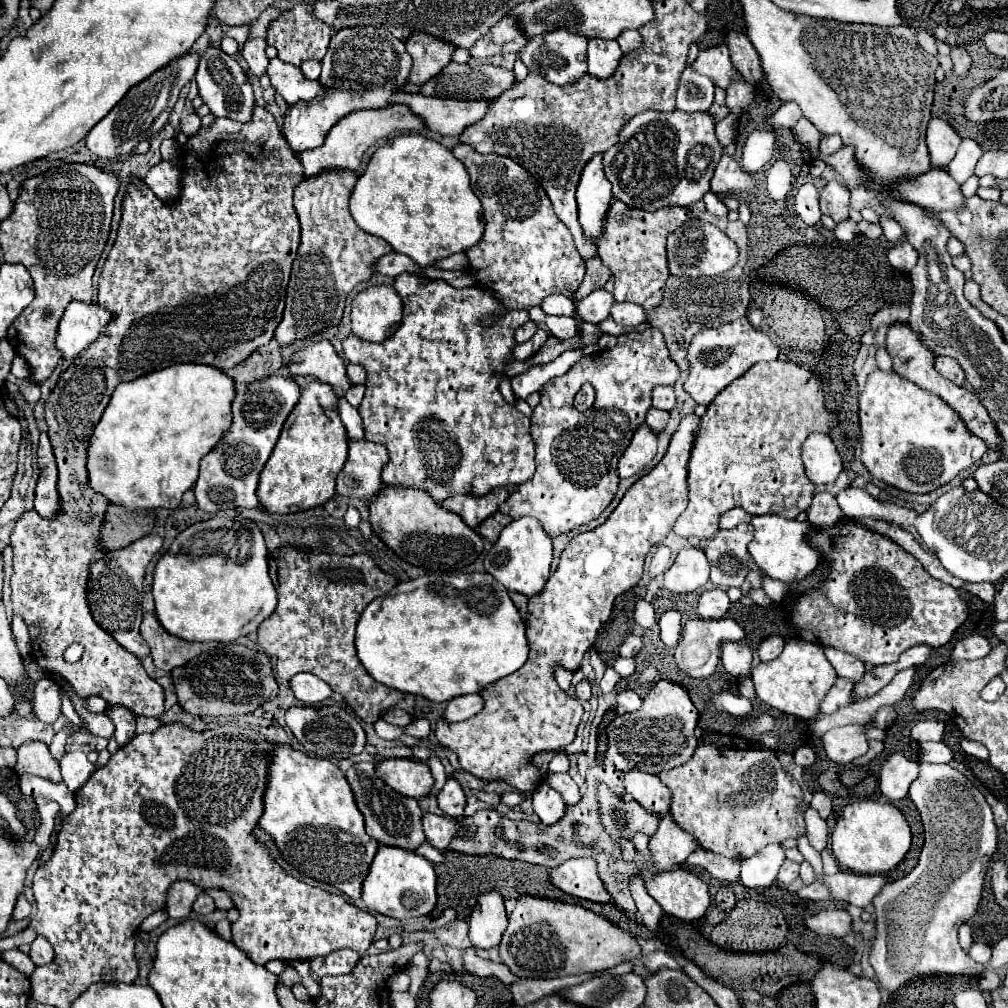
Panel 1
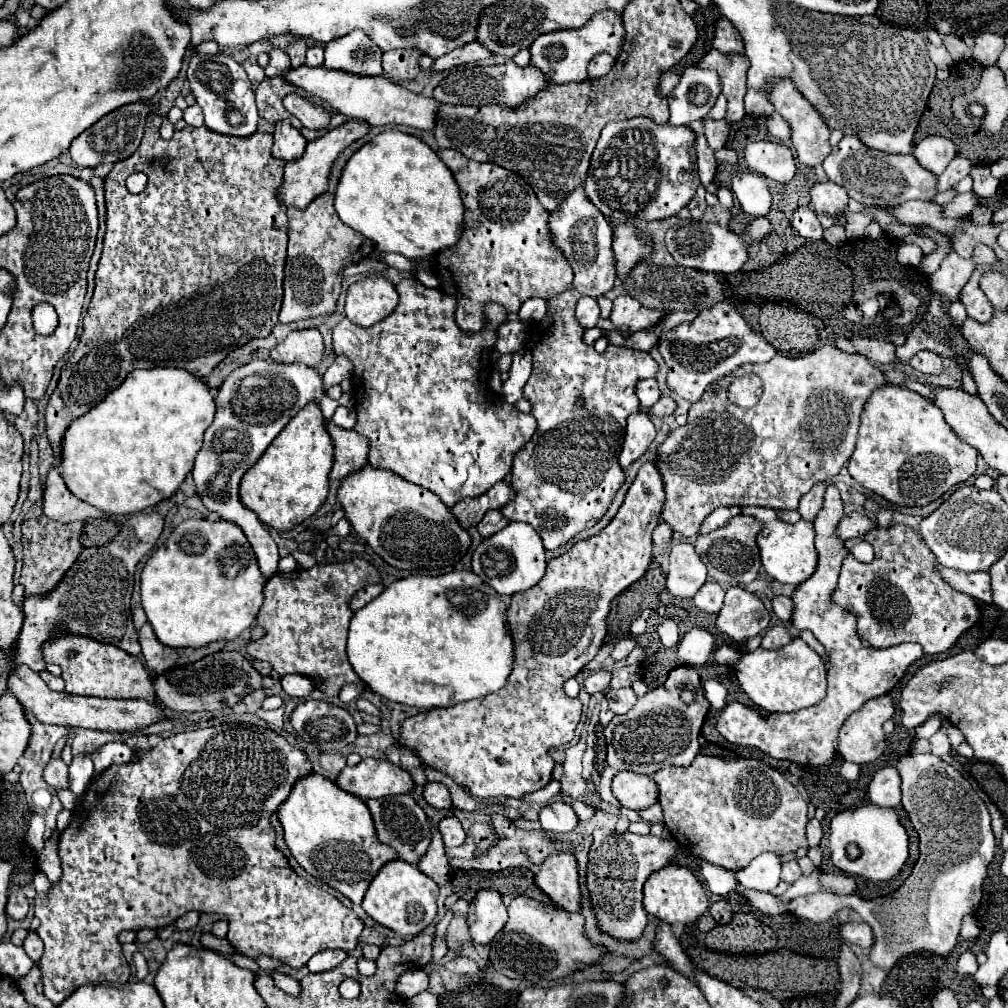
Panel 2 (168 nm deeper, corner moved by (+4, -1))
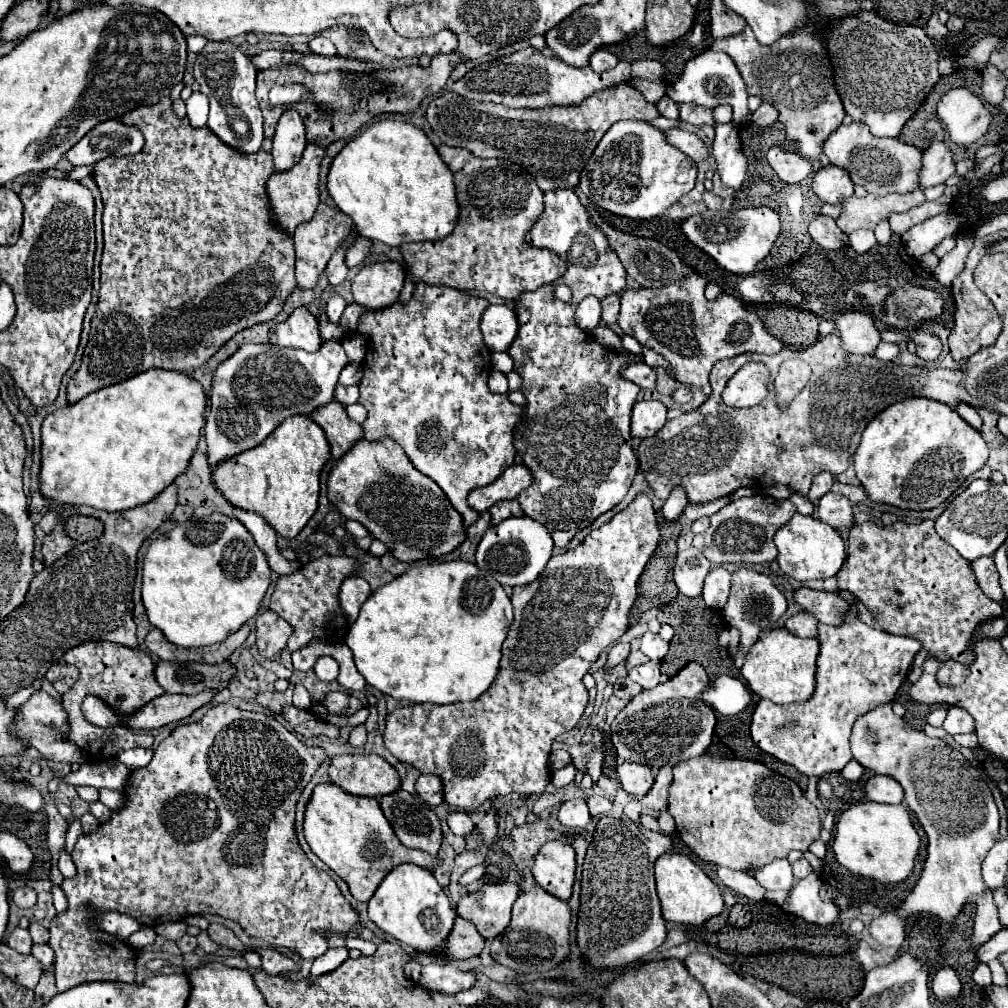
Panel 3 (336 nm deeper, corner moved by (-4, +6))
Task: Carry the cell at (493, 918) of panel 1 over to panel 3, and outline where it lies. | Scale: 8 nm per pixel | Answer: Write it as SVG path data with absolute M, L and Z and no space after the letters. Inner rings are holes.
M510 881L482 885L476 893L462 897L456 911L460 917L470 919L484 939L492 941L508 927L518 891L518 885Z

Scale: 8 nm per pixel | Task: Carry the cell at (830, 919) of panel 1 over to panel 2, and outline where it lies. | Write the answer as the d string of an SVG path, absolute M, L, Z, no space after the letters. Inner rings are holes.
M848 922L842 928L838 928L838 934L860 948L872 948L874 944L872 928L866 922Z

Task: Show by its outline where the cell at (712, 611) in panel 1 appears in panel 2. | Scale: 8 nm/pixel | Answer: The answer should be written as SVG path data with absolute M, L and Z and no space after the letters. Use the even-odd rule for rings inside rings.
M708 580L694 596L694 604L696 608L700 608L702 612L710 612L716 614L720 610L720 606L724 604L724 588L712 580Z

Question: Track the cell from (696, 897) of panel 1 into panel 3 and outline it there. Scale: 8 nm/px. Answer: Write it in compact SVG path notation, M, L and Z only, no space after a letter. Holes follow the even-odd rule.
M662 855L654 867L656 875L656 889L662 903L662 915L666 921L672 923L686 923L686 925L700 925L706 919L722 913L724 899L720 889L706 877L706 873L686 855Z

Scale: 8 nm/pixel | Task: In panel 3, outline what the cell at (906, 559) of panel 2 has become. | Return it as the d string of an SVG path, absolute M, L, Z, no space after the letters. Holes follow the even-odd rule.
M926 519L922 523L904 523L898 521L890 527L878 527L870 521L862 525L854 525L848 537L848 559L836 575L838 589L852 591L872 613L874 621L892 635L908 635L916 637L922 647L936 659L954 659L968 666L974 660L970 637L978 623L1000 617L1000 603L988 599L972 575L970 563L962 559L956 549L948 547L938 533L934 531L934 521Z

